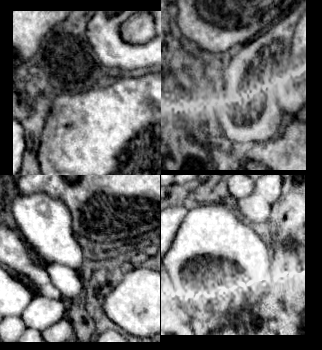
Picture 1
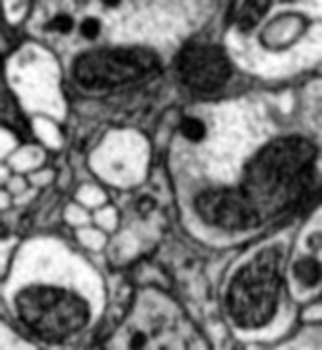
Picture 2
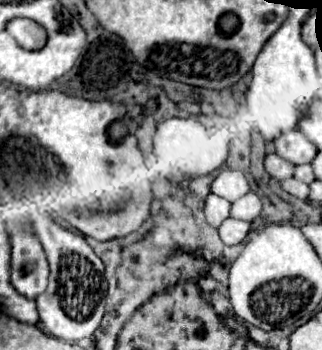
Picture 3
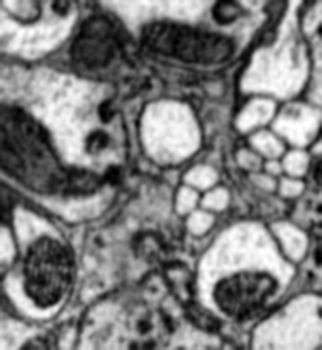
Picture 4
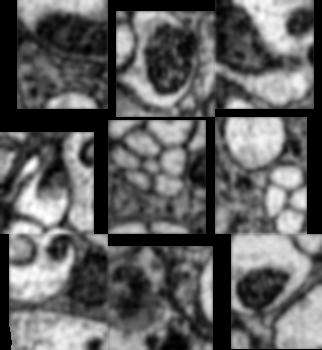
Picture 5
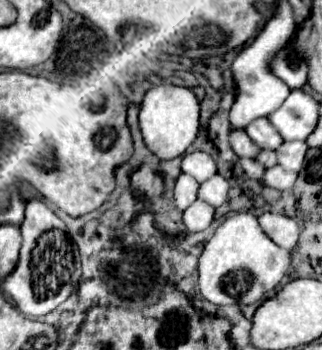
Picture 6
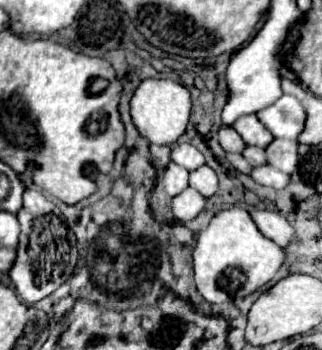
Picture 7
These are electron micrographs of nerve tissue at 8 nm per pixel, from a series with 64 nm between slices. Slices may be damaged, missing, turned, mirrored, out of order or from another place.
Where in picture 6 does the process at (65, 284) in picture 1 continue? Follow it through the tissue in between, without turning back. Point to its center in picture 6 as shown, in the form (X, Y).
(260, 92)

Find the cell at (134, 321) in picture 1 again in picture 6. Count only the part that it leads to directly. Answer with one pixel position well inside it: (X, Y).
(170, 117)

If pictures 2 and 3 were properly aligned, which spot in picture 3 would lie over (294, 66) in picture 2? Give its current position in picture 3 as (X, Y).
(22, 72)

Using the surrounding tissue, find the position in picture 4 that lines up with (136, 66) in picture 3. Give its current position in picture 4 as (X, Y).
(133, 47)

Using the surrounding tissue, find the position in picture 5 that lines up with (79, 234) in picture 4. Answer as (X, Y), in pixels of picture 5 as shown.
(200, 20)

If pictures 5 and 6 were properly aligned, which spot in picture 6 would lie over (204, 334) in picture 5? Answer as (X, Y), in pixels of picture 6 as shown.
(202, 312)

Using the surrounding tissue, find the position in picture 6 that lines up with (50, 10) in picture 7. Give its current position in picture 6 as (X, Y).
(25, 44)

